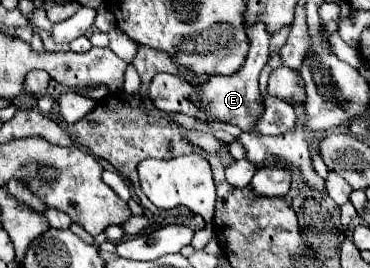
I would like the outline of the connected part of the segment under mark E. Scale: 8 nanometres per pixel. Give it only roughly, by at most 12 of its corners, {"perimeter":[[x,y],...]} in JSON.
{"perimeter":[[263,22],[247,26],[251,48],[233,76],[195,84],[197,108],[255,132],[265,112],[257,80],[269,60]]}

